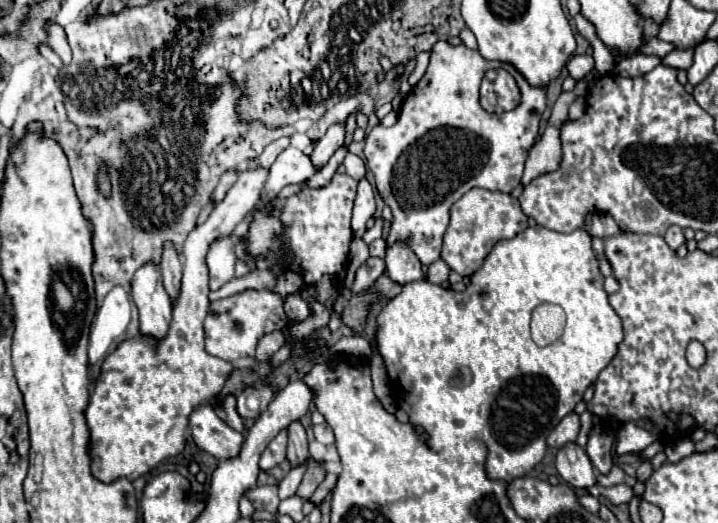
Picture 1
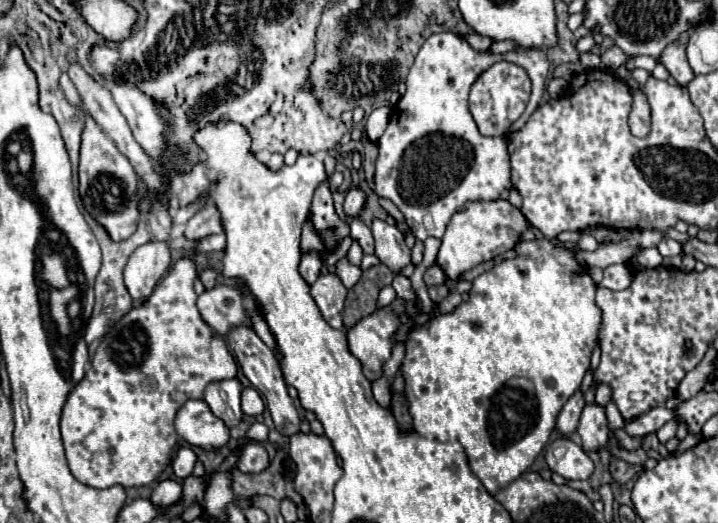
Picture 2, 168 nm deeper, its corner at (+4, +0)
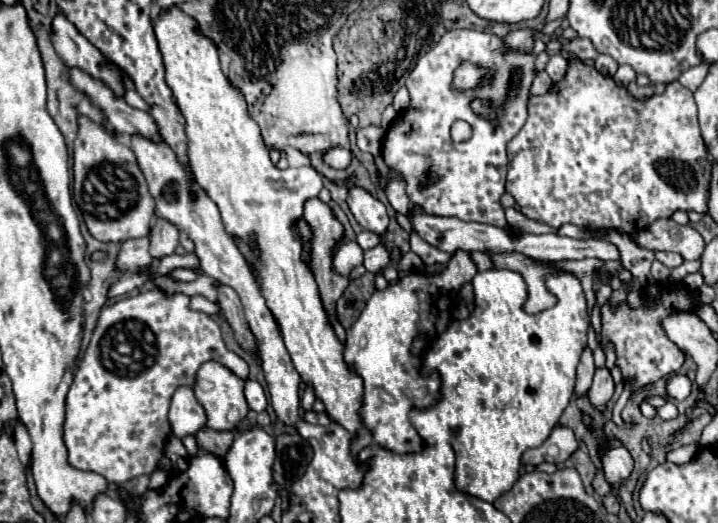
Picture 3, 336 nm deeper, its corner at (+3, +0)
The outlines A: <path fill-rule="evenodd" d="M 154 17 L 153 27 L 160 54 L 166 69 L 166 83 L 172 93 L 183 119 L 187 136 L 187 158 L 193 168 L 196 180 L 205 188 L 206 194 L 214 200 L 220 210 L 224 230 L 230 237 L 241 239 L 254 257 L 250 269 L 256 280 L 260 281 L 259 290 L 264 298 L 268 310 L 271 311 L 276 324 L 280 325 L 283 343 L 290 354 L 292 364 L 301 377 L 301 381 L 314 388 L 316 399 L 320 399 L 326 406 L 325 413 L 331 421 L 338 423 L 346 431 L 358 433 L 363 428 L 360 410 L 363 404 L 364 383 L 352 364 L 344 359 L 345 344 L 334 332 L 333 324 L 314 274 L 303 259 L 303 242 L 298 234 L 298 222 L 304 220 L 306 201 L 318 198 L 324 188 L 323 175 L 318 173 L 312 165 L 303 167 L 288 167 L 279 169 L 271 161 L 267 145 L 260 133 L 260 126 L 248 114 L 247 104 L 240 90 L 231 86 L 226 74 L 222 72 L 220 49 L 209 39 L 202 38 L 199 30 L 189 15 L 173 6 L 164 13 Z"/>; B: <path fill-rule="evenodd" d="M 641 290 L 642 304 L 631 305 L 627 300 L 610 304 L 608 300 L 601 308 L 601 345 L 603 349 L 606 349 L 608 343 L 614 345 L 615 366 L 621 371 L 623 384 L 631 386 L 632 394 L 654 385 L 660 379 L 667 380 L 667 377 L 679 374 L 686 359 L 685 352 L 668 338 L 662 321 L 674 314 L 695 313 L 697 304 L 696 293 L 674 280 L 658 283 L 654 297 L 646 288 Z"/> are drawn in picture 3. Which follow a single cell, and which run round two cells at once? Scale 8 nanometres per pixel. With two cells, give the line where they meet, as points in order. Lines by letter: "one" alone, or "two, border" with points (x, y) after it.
A: one
B: one

